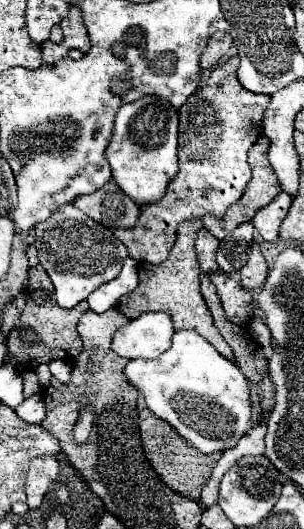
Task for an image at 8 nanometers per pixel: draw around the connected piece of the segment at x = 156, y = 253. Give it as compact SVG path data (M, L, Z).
M230 57L226 63L218 65L210 73L208 81L204 85L200 85L200 89L194 95L190 95L186 105L180 107L180 137L178 137L178 141L180 141L180 145L178 145L180 171L178 171L178 175L168 183L168 189L162 199L158 199L154 205L142 207L138 223L134 227L114 231L116 237L126 245L128 255L132 259L148 261L152 265L162 263L168 257L168 253L176 241L176 227L182 221L194 219L194 217L202 219L206 213L210 213L214 217L222 217L226 213L226 209L242 197L242 193L252 177L246 155L248 155L248 149L254 145L254 141L258 141L258 137L262 135L262 113L264 113L270 97L250 93L238 83L238 79L236 79L238 63L240 63L238 57Z

